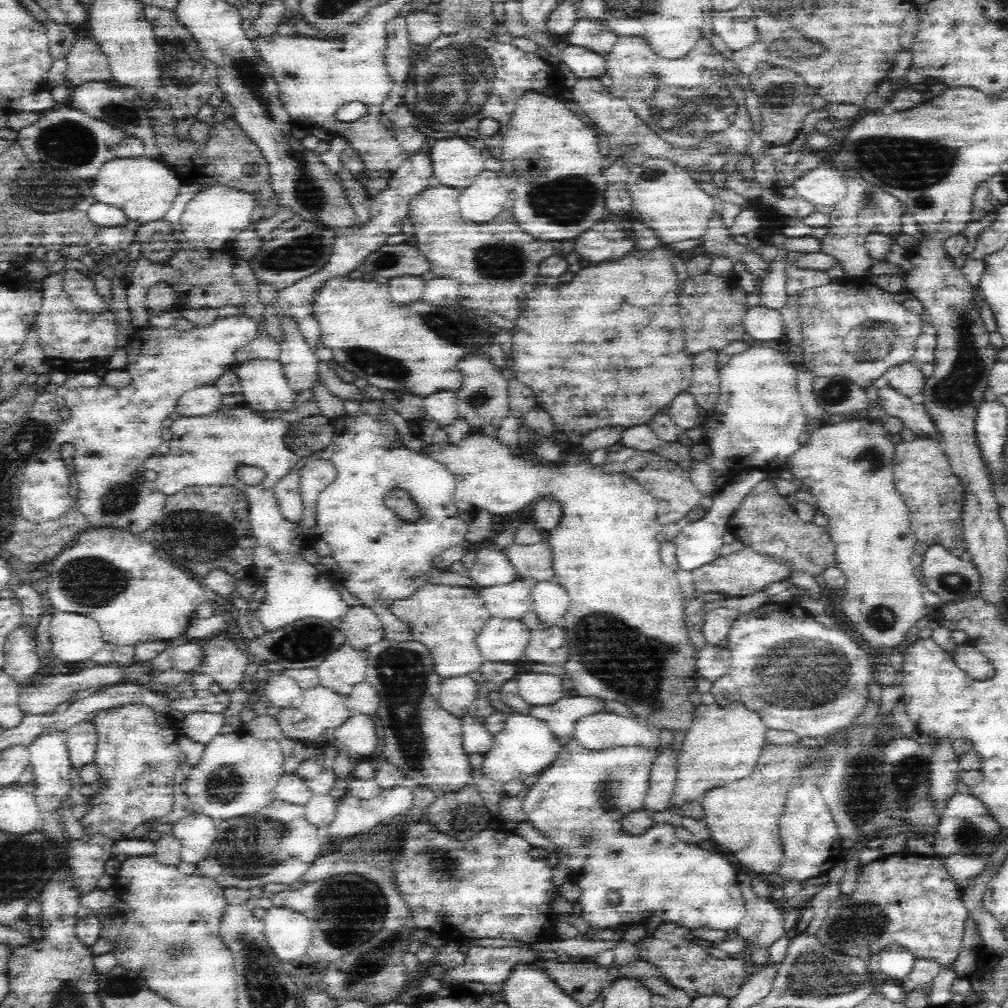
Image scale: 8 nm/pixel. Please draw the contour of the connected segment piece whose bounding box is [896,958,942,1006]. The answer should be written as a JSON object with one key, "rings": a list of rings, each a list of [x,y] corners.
{"rings":[[[915,958],[912,970],[900,980],[896,980],[900,985],[900,998],[899,1003],[904,1006],[904,1002],[915,990],[920,991],[926,995],[927,1003],[930,1002],[930,992],[934,988],[934,978],[938,978],[941,964],[933,960],[926,960],[922,958]]]}

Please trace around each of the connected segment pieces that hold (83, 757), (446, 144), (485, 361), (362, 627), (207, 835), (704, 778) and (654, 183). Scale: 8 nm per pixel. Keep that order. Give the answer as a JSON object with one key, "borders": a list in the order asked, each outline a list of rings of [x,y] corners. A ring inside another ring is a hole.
{"borders":[[[[84,721],[66,730],[64,738],[69,761],[76,772],[94,762],[97,749],[97,732],[90,721]]],[[[460,136],[432,142],[428,157],[433,183],[458,191],[468,188],[484,170],[480,150]]],[[[486,353],[470,355],[460,363],[460,366],[464,375],[464,386],[458,394],[455,394],[459,419],[464,420],[470,428],[482,429],[486,425],[500,427],[511,411],[508,379],[504,378],[502,371],[490,363]]],[[[362,605],[349,607],[337,625],[346,637],[345,642],[357,651],[380,642],[384,634],[376,613]]],[[[191,813],[174,822],[171,835],[180,841],[181,861],[198,865],[216,840],[217,827],[212,817]]],[[[740,700],[724,706],[718,703],[698,705],[677,757],[678,780],[673,798],[674,808],[687,801],[700,801],[702,794],[710,788],[748,776],[762,758],[763,748],[768,745],[770,729],[761,712],[748,708]]],[[[650,162],[630,168],[628,191],[632,195],[632,215],[654,230],[657,238],[666,244],[674,244],[689,238],[698,239],[708,228],[708,218],[712,214],[712,197],[708,196],[686,169],[672,166],[666,170],[648,168]],[[654,172],[660,172],[655,173]]]]}

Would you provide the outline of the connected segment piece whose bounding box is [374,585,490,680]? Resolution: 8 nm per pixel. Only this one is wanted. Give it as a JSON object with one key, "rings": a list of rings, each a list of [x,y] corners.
{"rings":[[[430,585],[410,598],[391,600],[376,594],[374,601],[413,626],[412,639],[419,639],[431,650],[435,674],[442,680],[480,669],[484,659],[477,647],[477,636],[490,614],[475,589]]]}

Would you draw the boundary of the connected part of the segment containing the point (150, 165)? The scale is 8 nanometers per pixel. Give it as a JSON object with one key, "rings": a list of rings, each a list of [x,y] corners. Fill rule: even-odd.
{"rings":[[[114,156],[100,166],[93,178],[92,192],[98,203],[121,208],[129,220],[140,224],[162,220],[173,205],[181,187],[175,173],[160,161],[146,156]]]}

